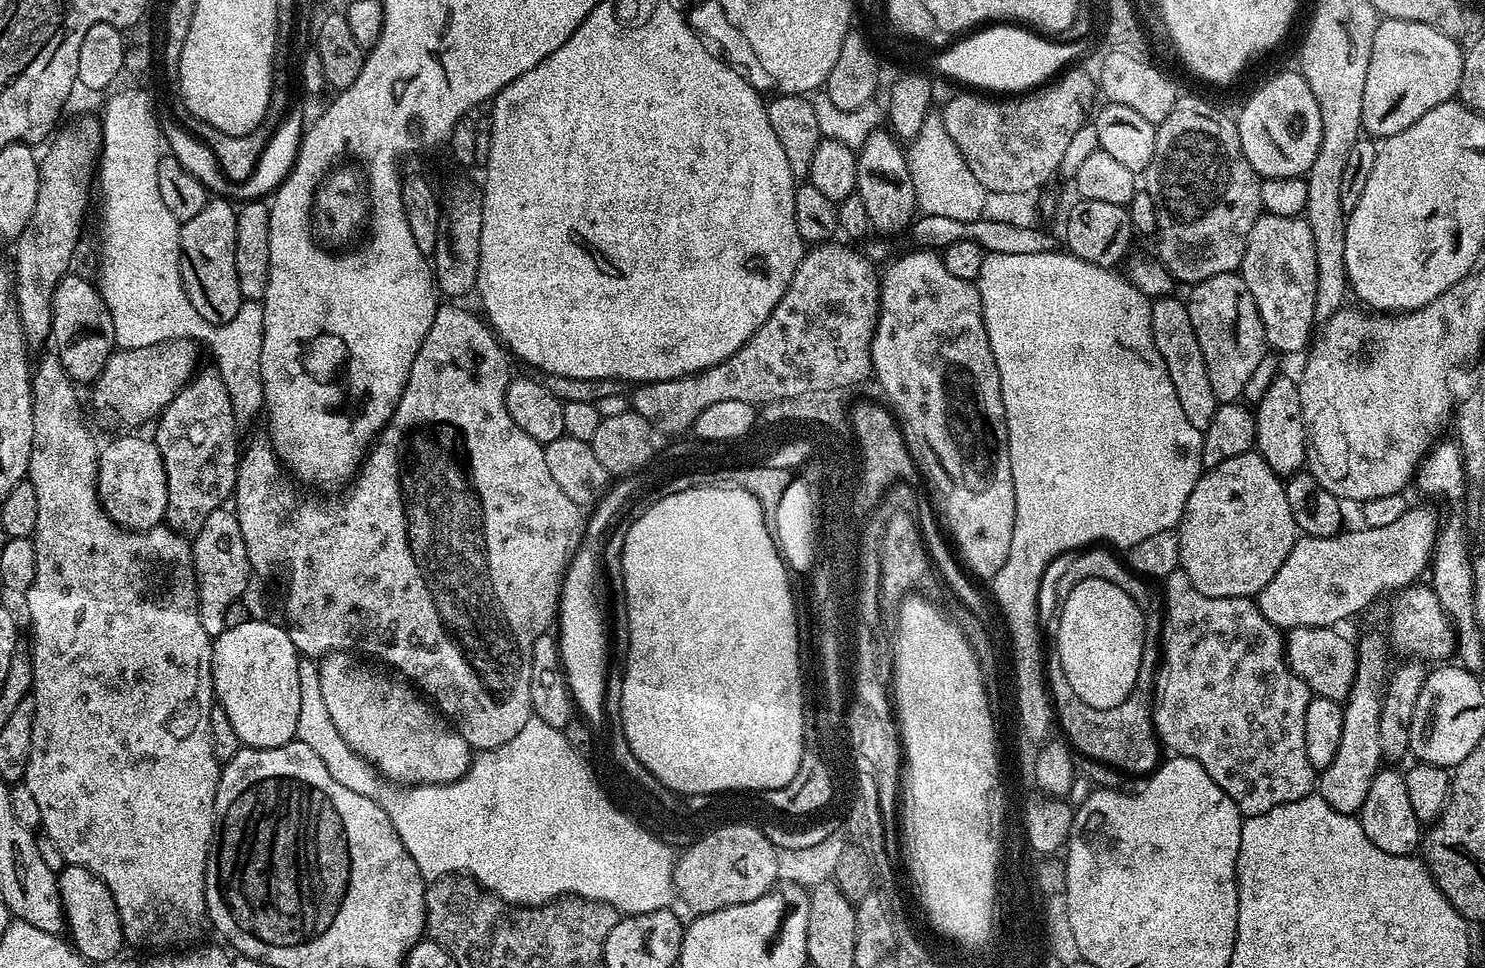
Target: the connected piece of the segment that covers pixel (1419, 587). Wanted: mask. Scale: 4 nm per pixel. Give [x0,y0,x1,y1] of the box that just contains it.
[1386,582,1456,662]

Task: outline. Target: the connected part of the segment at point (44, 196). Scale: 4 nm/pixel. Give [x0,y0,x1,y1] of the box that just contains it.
[14,115,101,346]

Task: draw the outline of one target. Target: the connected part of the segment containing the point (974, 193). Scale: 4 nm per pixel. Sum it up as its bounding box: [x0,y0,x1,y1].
[907,115,984,222]

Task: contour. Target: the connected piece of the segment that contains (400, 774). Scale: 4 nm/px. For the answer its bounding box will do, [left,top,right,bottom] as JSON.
[318,652,473,786]

